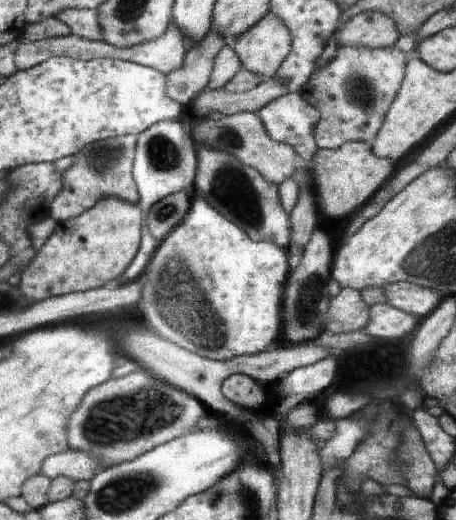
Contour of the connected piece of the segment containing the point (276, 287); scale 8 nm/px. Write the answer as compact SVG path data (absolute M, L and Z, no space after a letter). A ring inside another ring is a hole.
M193 191L193 207L192 211L188 215L188 218L175 230L171 235L161 243L163 247L160 247L155 254L155 257L148 265L149 271L149 285L144 291L144 298L139 305L139 311L141 311L141 317L159 333L160 336L167 337L175 343L181 344L181 347L196 353L204 358L209 358L217 361L229 361L230 359L237 358L239 356L250 356L263 352L263 349L267 349L273 339L279 337L279 329L281 329L281 289L283 289L283 283L287 279L287 271L289 271L289 265L287 265L287 255L285 251L281 249L281 246L271 241L261 241L249 238L241 227L237 227L236 224L229 220L226 216L222 216L216 208L214 208L208 201L206 201L199 193Z

